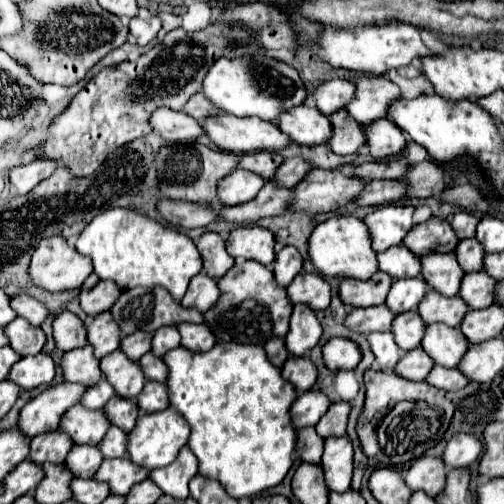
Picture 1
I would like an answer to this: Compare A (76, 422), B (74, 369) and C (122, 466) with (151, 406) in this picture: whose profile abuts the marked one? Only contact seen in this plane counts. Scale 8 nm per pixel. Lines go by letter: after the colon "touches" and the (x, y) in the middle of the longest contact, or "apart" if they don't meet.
A: apart
B: apart
C: apart

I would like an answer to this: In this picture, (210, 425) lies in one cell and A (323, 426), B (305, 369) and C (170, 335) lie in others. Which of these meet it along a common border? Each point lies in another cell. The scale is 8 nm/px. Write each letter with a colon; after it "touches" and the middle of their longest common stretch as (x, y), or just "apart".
A: apart
B: touches (288, 381)
C: touches (170, 350)

